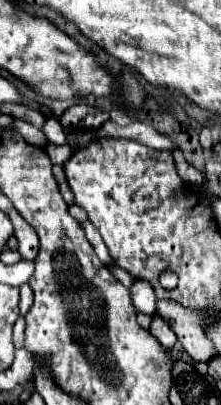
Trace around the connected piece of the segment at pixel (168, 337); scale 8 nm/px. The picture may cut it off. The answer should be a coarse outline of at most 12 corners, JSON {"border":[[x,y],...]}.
{"border":[[159,318],[149,328],[165,348],[177,342],[175,332]]}

